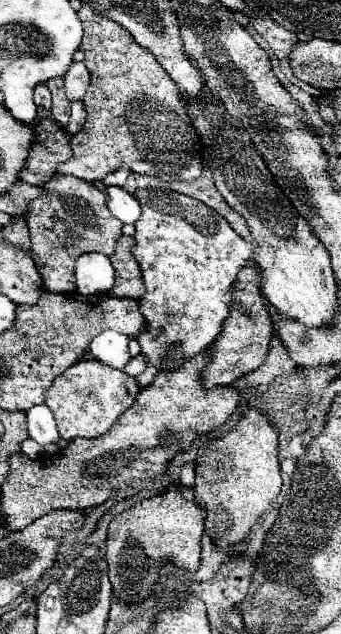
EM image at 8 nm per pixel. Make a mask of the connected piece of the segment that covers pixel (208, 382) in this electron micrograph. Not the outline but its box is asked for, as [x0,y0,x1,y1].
[200,267,272,389]

